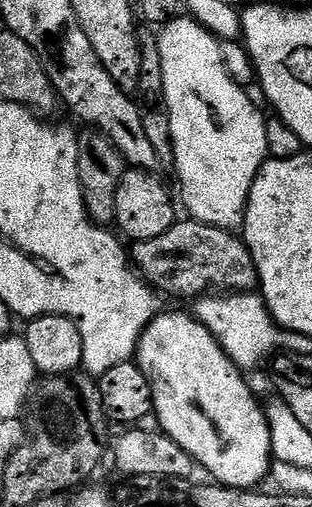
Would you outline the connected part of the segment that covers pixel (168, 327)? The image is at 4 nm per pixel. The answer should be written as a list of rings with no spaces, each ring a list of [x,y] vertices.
[[[192,313],[158,314],[141,334],[135,361],[151,384],[153,412],[159,418],[163,433],[175,440],[183,452],[194,458],[198,467],[213,477],[210,479],[214,483],[236,490],[251,490],[260,487],[260,482],[270,477],[271,459],[274,455],[266,407],[257,403],[257,398],[245,379],[248,377],[241,367],[229,359],[213,333],[197,321]]]

